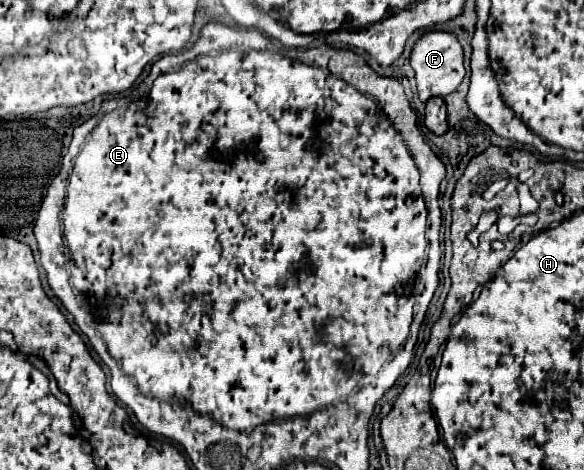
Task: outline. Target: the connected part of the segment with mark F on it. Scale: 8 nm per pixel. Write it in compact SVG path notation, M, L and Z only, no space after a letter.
M427 30L413 46L411 50L411 68L415 70L417 80L417 92L421 102L427 102L431 96L447 96L451 94L465 76L463 66L463 48L453 32L441 32L441 30Z

